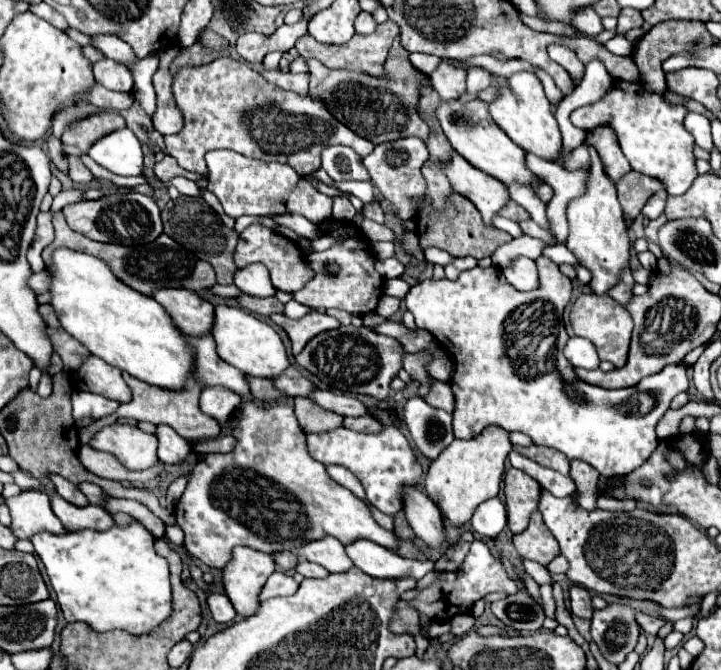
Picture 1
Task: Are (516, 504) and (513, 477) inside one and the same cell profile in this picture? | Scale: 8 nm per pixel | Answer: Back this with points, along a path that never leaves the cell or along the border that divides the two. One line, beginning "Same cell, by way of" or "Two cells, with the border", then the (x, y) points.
Same cell, by way of (512, 491)

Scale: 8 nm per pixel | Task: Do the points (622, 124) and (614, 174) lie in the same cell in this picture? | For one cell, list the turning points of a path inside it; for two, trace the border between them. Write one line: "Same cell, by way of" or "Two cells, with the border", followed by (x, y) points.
Two cells, with the border (587, 132), (601, 126), (611, 127), (611, 130), (614, 130), (614, 133), (617, 135), (619, 146), (622, 148), (627, 162), (632, 166), (632, 170)

